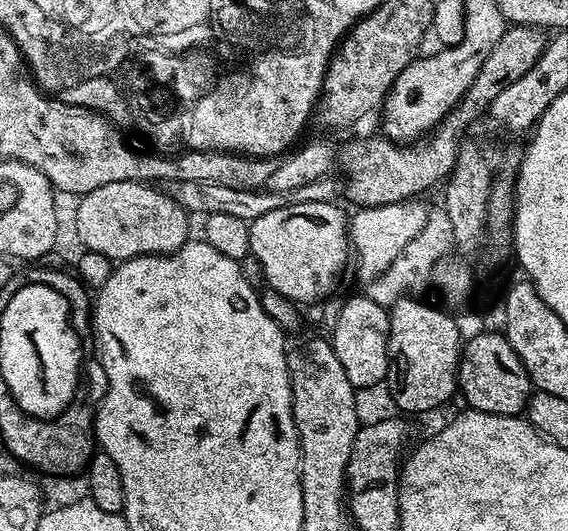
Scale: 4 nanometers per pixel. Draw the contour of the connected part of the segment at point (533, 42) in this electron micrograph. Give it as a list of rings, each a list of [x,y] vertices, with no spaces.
[[[510,25],[505,31],[503,40],[495,44],[495,49],[487,60],[483,60],[483,68],[479,76],[467,88],[464,98],[446,114],[444,120],[424,138],[412,144],[398,144],[384,136],[378,136],[368,142],[365,138],[357,138],[339,150],[339,170],[349,174],[343,178],[343,194],[354,202],[354,207],[382,206],[416,199],[433,185],[444,183],[453,171],[457,149],[466,137],[465,129],[480,114],[488,111],[489,105],[507,88],[507,84],[515,84],[519,76],[531,72],[547,45],[547,34],[539,26]]]

